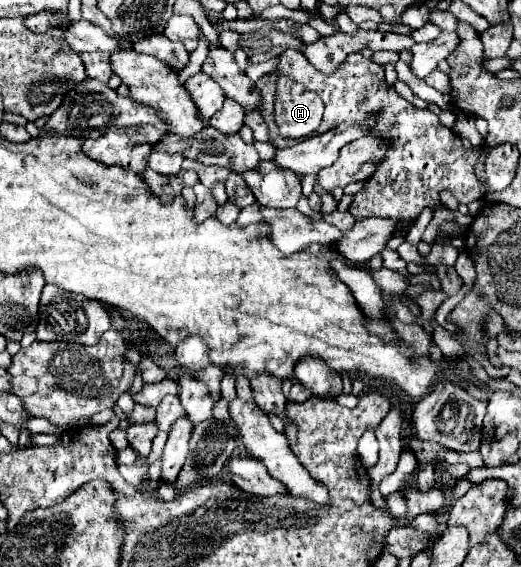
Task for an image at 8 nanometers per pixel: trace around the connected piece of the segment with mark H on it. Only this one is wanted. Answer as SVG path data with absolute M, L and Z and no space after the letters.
M278 76L276 94L276 124L284 138L306 138L322 121L324 104L318 94L308 91L302 84Z

